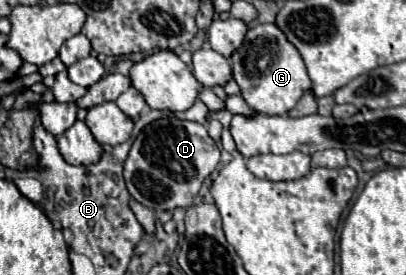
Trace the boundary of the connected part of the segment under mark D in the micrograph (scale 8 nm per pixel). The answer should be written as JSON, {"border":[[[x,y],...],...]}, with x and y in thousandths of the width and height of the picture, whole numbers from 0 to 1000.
{"border":[[[401,425],[362,455],[323,527],[308,585],[308,665],[328,724],[377,767],[426,767],[431,753],[470,753],[505,644],[539,593],[534,520],[510,491],[505,455]]]}

